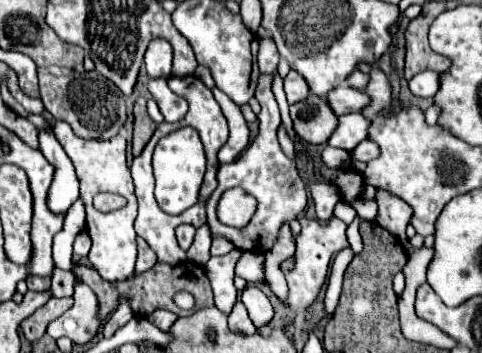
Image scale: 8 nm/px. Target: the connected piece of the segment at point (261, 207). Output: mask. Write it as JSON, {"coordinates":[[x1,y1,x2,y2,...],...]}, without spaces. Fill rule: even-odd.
{"coordinates":[[261,74,259,82,257,82,257,88,255,88,255,98,261,104,261,114,257,116,259,124,261,124,259,132,263,132,263,134,259,134,255,138,255,142,249,144,249,148,245,148,245,152,239,158,235,158,229,164,221,164,219,166,219,172,217,172,219,186,211,194,211,198,207,200,207,222,211,226,213,236,229,238,235,244,235,248,239,248,239,250,261,250,261,252,267,252,273,246,281,224,285,220,297,218,297,214,307,204,307,190,305,190,305,184,303,184,303,180,299,176,297,164,283,154,283,150,281,150,281,146,277,142,277,136,271,134,271,132,277,132,277,126,281,124,279,106,277,106,277,100,273,96,271,84,273,84,273,74],[229,188,243,188,245,192,249,192,257,200,255,218,251,218,249,224,243,226,243,228,225,226,217,218,215,210,217,210,219,198]]}

